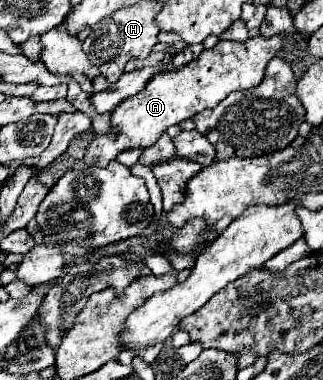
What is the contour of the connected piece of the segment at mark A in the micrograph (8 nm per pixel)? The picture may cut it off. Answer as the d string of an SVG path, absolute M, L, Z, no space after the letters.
M256 36L248 38L246 42L220 40L212 50L202 50L202 54L194 58L190 64L156 74L156 78L150 80L136 96L122 100L112 110L110 132L106 134L92 132L94 142L86 146L84 158L74 160L70 156L62 156L48 168L34 170L32 178L38 178L44 186L52 188L66 170L84 170L86 166L94 164L108 166L108 162L114 160L124 150L152 146L166 132L168 126L180 124L182 120L188 120L206 108L218 106L234 90L246 90L258 86L258 82L262 82L264 78L266 64L282 48L282 40L284 36L270 36L270 38Z

